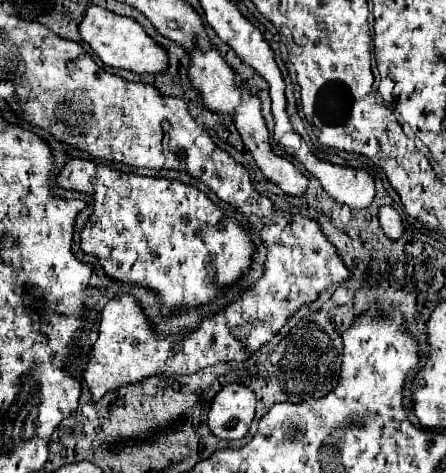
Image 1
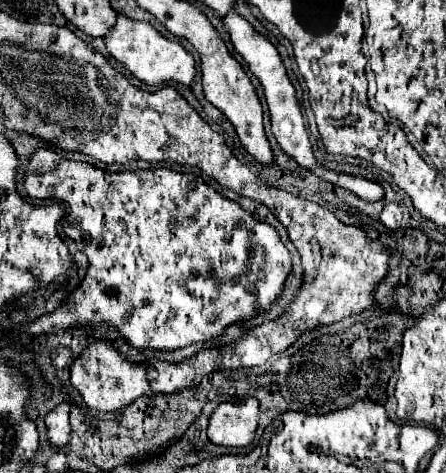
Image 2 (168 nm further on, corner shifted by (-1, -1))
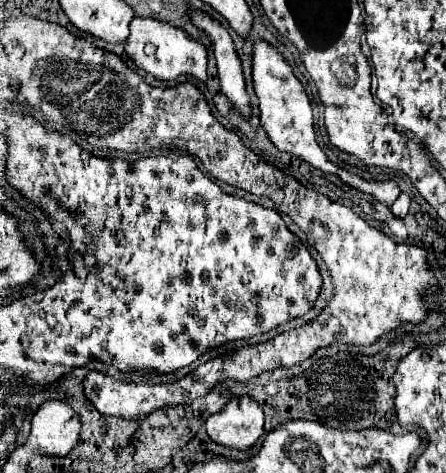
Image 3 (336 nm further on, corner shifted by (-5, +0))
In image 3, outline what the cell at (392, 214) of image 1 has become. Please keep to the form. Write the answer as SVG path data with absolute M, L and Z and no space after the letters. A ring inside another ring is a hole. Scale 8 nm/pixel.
M401 194L391 206L389 206L391 214L397 216L397 218L405 218L407 216L407 210L409 210L409 196L407 194Z

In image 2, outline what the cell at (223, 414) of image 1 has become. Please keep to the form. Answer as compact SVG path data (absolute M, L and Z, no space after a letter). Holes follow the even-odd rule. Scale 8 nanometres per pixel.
M255 397L225 401L213 411L207 435L215 445L245 447L255 437L257 415L259 401Z

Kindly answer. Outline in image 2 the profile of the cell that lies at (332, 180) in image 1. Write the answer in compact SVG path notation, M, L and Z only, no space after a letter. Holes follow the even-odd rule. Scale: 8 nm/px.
M231 11L229 15L223 17L225 21L225 29L229 31L231 35L231 43L235 47L235 51L247 61L251 73L261 81L263 89L265 89L265 101L267 101L267 109L269 109L269 119L271 119L271 133L275 135L277 139L277 145L289 155L293 157L301 167L313 171L317 177L329 181L329 183L335 183L343 189L349 189L351 193L357 195L361 199L368 202L381 201L385 197L385 191L379 183L375 181L369 181L369 179L363 179L363 177L355 177L355 175L347 175L347 173L335 173L335 171L329 171L325 169L313 155L313 149L311 149L311 143L309 143L309 135L305 131L305 121L303 121L303 113L301 113L301 107L295 99L295 87L291 85L289 77L287 77L287 71L285 71L285 65L279 57L279 51L275 49L275 45L271 41L267 41L261 33L257 33L237 11Z

